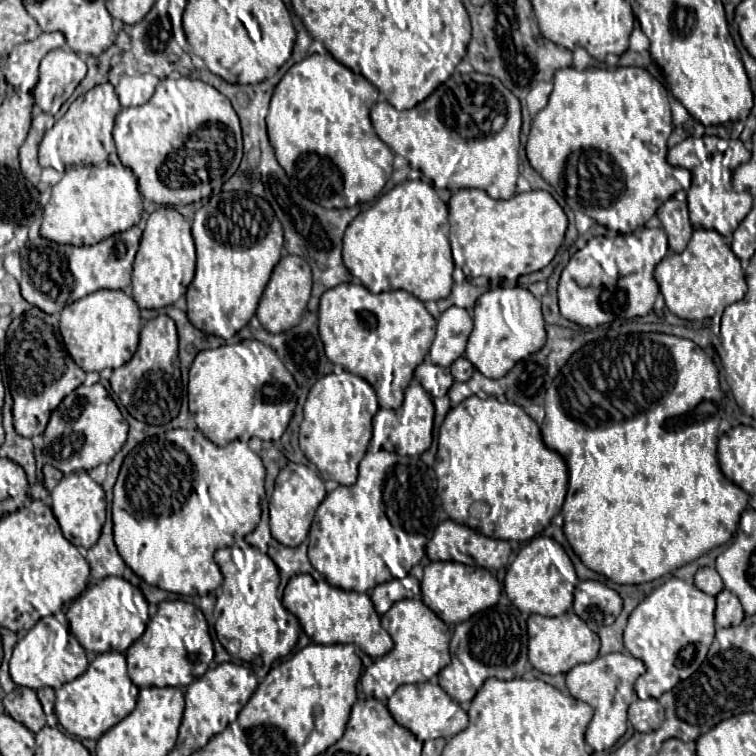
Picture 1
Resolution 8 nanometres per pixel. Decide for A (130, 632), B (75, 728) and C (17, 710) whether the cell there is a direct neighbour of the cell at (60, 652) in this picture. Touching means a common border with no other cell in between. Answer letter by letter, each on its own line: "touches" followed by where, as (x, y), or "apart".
A: touches (74, 636)
B: touches (77, 676)
C: touches (26, 686)

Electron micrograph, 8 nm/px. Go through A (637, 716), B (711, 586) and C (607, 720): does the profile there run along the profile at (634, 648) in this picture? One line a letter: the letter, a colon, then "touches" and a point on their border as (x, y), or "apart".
A: touches (647, 698)
B: touches (702, 590)
C: touches (641, 674)

